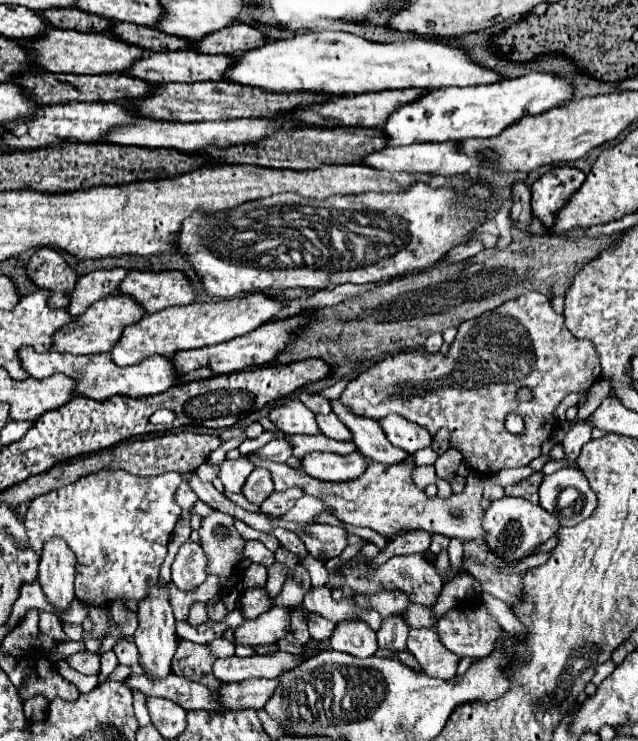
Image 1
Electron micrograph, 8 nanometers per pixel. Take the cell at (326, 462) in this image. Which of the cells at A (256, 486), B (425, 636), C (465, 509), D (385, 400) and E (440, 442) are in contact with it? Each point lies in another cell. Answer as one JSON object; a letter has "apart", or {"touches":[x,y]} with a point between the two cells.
{"A":"apart","B":"apart","C":{"touches":[333,480]},"D":"apart","E":"apart"}

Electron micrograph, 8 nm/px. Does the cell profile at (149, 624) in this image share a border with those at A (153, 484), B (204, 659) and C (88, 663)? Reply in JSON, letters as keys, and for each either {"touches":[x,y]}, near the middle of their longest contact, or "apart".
{"A":{"touches":[148,593]},"B":{"touches":[174,655]},"C":"apart"}

